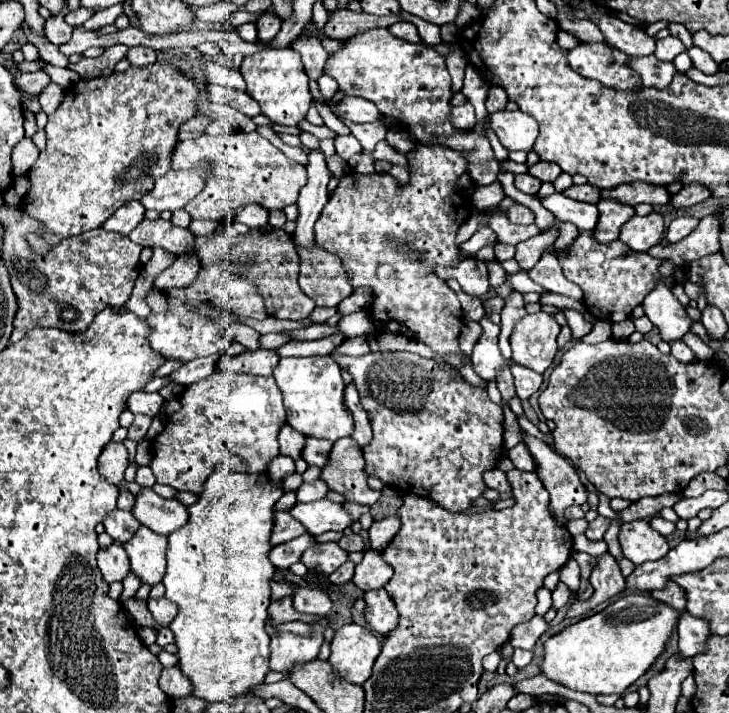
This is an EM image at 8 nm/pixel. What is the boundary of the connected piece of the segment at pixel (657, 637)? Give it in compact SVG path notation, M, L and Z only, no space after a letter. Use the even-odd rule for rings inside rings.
M630 593L604 611L586 617L544 643L542 673L564 687L586 691L590 695L622 695L638 681L666 651L666 645L678 627L680 611L652 599L648 593Z

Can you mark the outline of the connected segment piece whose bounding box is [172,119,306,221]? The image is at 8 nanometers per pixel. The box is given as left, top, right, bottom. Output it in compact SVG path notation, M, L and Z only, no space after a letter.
M215 119L204 134L192 141L180 141L172 155L172 169L196 167L200 161L208 159L212 163L212 175L204 187L188 205L186 211L192 219L212 219L222 221L232 217L238 207L248 203L258 203L268 211L284 209L296 203L300 189L306 183L304 167L288 159L280 149L276 149L268 139L254 133L238 133L228 123Z

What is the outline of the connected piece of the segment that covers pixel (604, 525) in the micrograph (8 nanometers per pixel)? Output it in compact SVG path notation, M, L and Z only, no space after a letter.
M598 515L592 523L588 523L588 529L586 529L586 537L590 539L590 541L600 541L602 537L604 537L604 531L610 527L610 521L606 519L606 517L602 517L602 515Z

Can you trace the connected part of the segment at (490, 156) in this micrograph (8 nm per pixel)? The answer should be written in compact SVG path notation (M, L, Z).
M470 129L466 133L452 133L450 137L438 137L434 143L462 153L468 161L468 175L476 185L490 185L496 181L500 163L484 135Z

